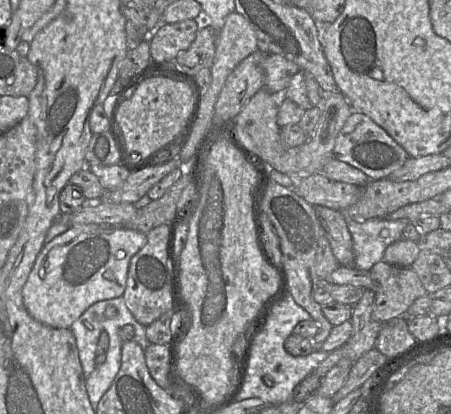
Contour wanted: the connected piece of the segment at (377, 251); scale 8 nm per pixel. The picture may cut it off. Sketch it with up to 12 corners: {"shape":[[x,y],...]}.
{"shape":[[405,218],[347,219],[353,266],[369,271],[402,238]]}

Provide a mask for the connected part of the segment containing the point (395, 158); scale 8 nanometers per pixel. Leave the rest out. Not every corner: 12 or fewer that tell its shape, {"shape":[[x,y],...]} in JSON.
{"shape":[[353,110],[333,157],[370,180],[409,155],[381,126]]}

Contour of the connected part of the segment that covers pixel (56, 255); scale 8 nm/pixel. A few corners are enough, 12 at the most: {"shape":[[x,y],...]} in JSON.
{"shape":[[75,225],[45,243],[29,315],[69,329],[123,297],[147,233]]}

